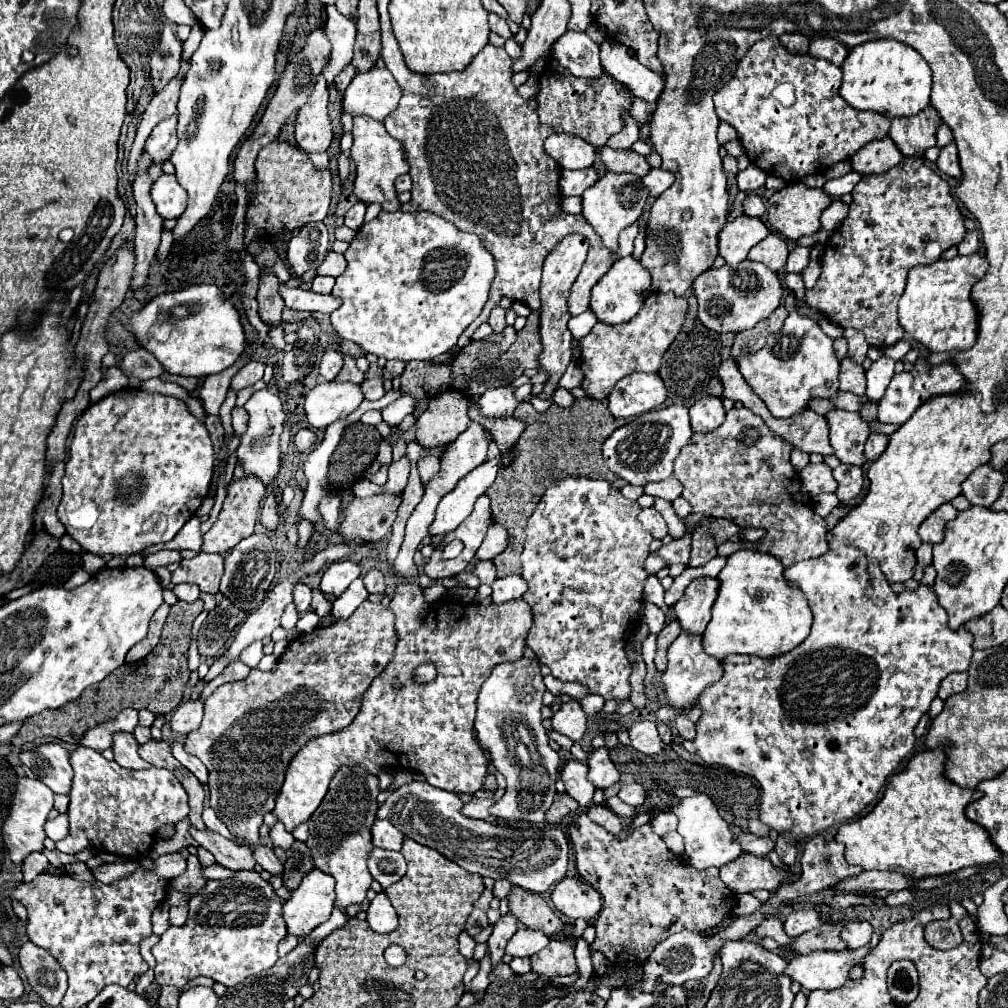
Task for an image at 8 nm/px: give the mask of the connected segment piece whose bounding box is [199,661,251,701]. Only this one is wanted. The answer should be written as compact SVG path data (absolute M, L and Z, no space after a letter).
M241 661L239 663L233 663L233 665L229 665L221 675L217 675L213 680L211 680L201 692L199 699L202 701L206 701L206 699L214 692L219 685L223 685L223 683L229 683L229 681L239 681L239 679L245 679L247 675L249 675L249 667L247 665L243 665Z

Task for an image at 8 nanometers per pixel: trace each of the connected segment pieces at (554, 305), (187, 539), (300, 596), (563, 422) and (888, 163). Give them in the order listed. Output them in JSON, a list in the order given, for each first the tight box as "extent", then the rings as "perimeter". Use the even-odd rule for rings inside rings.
[{"extent":[539,235,589,399],"perimeter":[[[569,235],[565,237],[545,259],[543,263],[543,279],[541,279],[541,353],[539,353],[539,369],[547,373],[547,381],[543,385],[543,391],[541,391],[541,399],[551,399],[555,389],[557,389],[557,383],[559,379],[563,377],[567,365],[571,363],[571,341],[573,341],[573,335],[567,327],[567,321],[569,321],[569,311],[567,311],[567,297],[569,297],[569,289],[571,285],[575,283],[583,263],[585,263],[585,255],[587,255],[587,249],[589,249],[589,243],[583,235]]]},{"extent":[141,515,201,555],"perimeter":[[[193,515],[185,525],[183,525],[183,531],[179,531],[179,535],[175,535],[175,539],[171,539],[171,543],[163,543],[163,545],[155,545],[155,547],[147,547],[141,555],[149,555],[149,553],[157,553],[161,549],[177,549],[177,551],[183,551],[183,549],[193,549],[193,551],[201,551],[201,531],[199,531],[199,525],[201,525],[201,519],[197,515]]]},{"extent":[293,583,311,613],"perimeter":[[[297,583],[293,587],[293,603],[295,603],[299,613],[309,609],[309,605],[311,605],[311,589],[305,583]]]},{"extent":[487,399,629,577],"perimeter":[[[577,399],[577,403],[571,409],[561,409],[555,403],[545,411],[535,411],[529,403],[519,403],[515,413],[515,419],[521,419],[525,423],[525,431],[517,439],[517,443],[511,447],[511,465],[507,465],[503,471],[499,471],[497,479],[489,487],[487,495],[491,497],[493,507],[493,521],[503,525],[509,533],[507,549],[499,555],[495,555],[493,563],[497,567],[497,577],[521,573],[521,549],[525,543],[525,523],[531,517],[531,511],[535,511],[543,491],[551,487],[551,483],[567,477],[567,475],[579,475],[579,477],[591,477],[591,479],[605,479],[615,489],[625,487],[627,483],[603,465],[601,457],[601,445],[603,441],[621,425],[629,423],[628,419],[615,419],[611,411],[607,411],[607,399]]]},{"extent":[853,137,903,175],"perimeter":[[[887,137],[887,139],[879,139],[879,141],[871,141],[867,143],[867,147],[859,149],[853,159],[853,171],[861,173],[861,175],[871,175],[871,173],[883,173],[889,171],[891,167],[895,167],[899,161],[903,159],[901,151],[895,147],[895,143]]]}]

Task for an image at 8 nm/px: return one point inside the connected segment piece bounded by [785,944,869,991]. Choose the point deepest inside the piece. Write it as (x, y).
(828, 970)

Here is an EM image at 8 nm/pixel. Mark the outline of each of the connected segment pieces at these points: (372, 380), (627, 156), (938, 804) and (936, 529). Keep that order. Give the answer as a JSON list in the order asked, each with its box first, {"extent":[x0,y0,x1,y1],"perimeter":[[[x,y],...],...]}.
[{"extent":[361,377,385,401],"perimeter":[[[367,377],[361,385],[361,391],[365,395],[367,401],[377,401],[385,395],[385,389],[383,389],[383,383],[381,383],[381,377]]]},{"extent":[597,147,651,175],"perimeter":[[[601,147],[597,149],[597,155],[601,163],[605,165],[607,171],[617,171],[617,173],[633,173],[633,175],[647,175],[651,169],[645,161],[645,157],[633,153],[631,149],[611,149],[611,147]]]},{"extent":[835,749,1001,879],"perimeter":[[[941,749],[917,753],[901,773],[889,779],[883,799],[871,813],[839,827],[835,839],[845,845],[845,859],[851,865],[867,871],[899,871],[921,879],[953,873],[963,867],[991,865],[1001,857],[985,829],[965,815],[967,803],[981,798],[983,793],[947,781],[943,777],[943,763],[945,753]]]},{"extent":[919,503,957,545],"perimeter":[[[945,503],[941,505],[939,509],[935,509],[919,527],[919,537],[923,543],[929,543],[929,545],[935,545],[935,543],[941,543],[943,541],[943,531],[945,531],[945,525],[949,519],[955,519],[957,517],[957,509],[951,505],[951,503]]]}]

